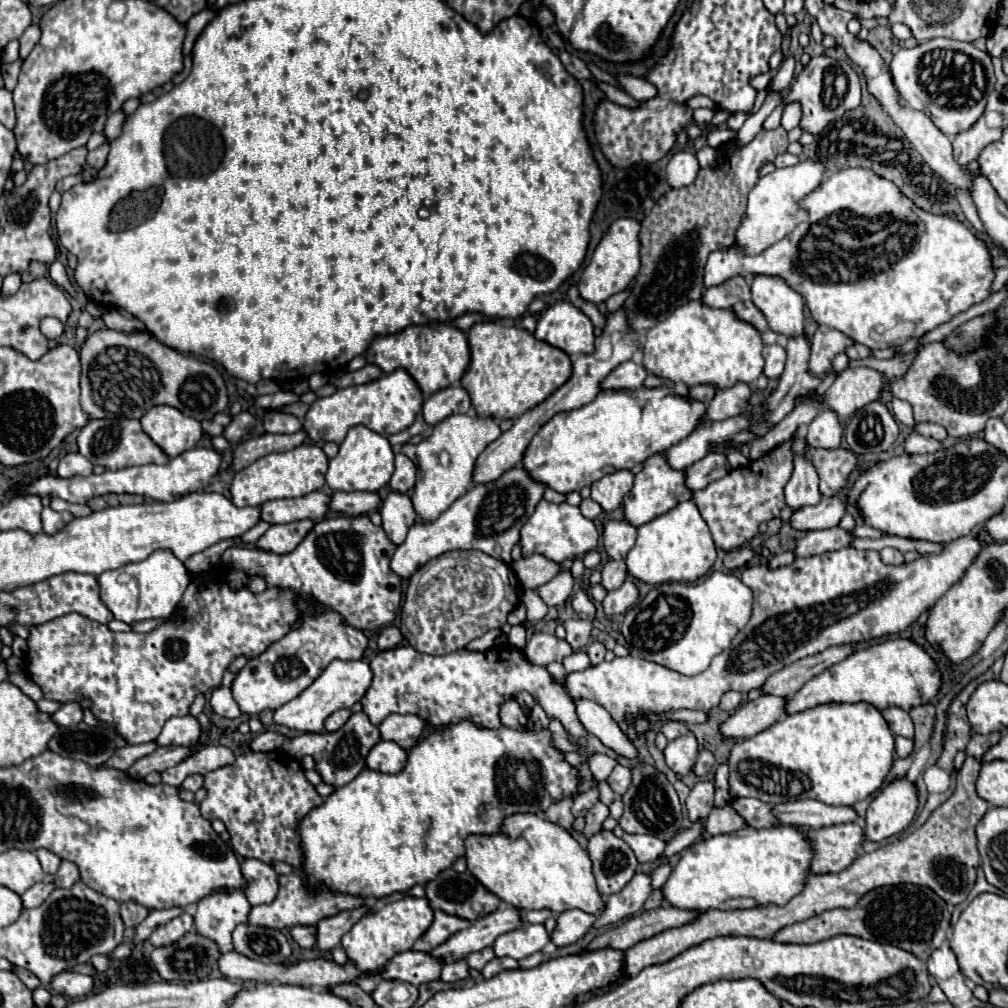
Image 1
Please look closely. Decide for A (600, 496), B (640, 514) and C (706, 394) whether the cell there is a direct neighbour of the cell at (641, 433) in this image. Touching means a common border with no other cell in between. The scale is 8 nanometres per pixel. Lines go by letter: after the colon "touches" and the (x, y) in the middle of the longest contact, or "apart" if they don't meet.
A: touches (610, 473)
B: touches (653, 455)
C: touches (698, 399)

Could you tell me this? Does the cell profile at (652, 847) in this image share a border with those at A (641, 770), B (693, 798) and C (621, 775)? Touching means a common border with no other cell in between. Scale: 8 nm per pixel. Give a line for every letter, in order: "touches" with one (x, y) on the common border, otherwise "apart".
A: touches (647, 833)
B: apart
C: apart

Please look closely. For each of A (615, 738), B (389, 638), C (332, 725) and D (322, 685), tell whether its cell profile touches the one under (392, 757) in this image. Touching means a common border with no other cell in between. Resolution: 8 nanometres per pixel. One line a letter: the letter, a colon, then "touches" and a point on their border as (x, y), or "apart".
A: apart
B: apart
C: apart
D: apart

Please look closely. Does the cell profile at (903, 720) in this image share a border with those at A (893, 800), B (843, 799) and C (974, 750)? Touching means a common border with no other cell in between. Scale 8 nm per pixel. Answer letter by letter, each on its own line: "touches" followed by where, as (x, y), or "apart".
A: apart
B: touches (887, 723)
C: apart

